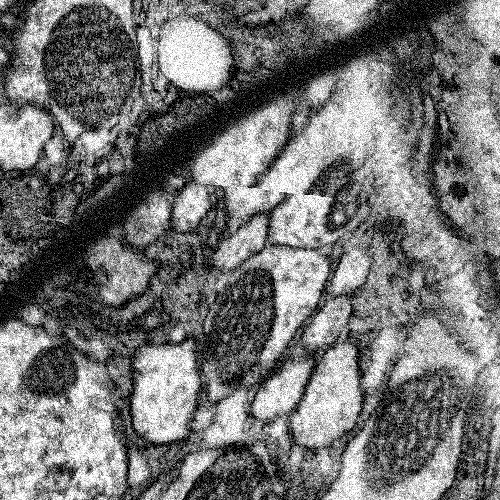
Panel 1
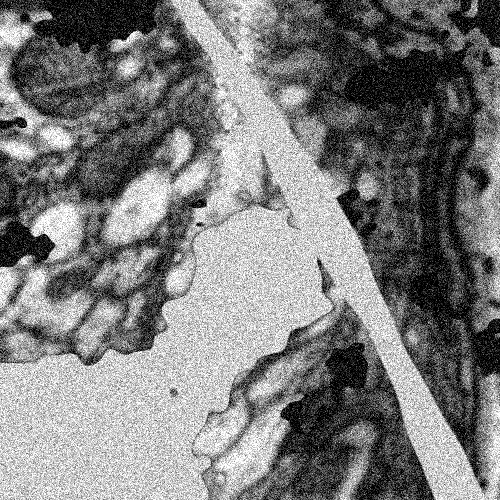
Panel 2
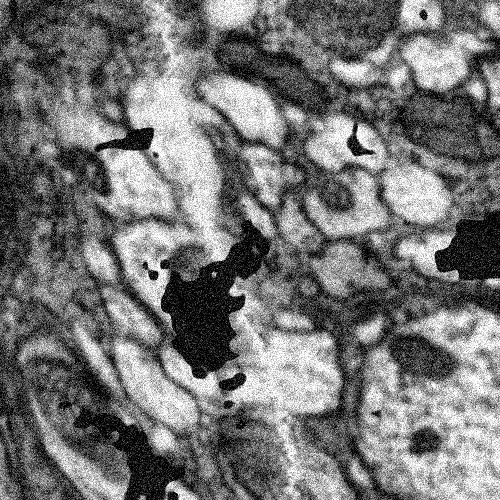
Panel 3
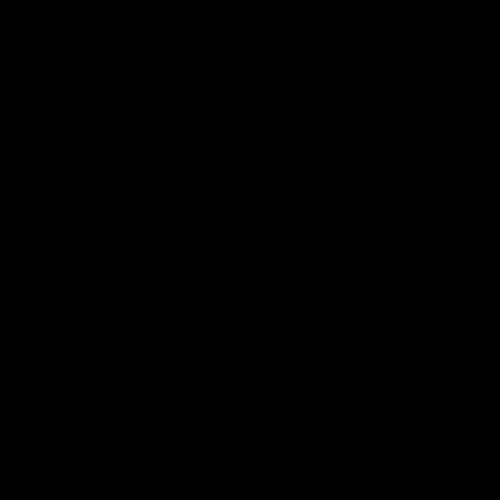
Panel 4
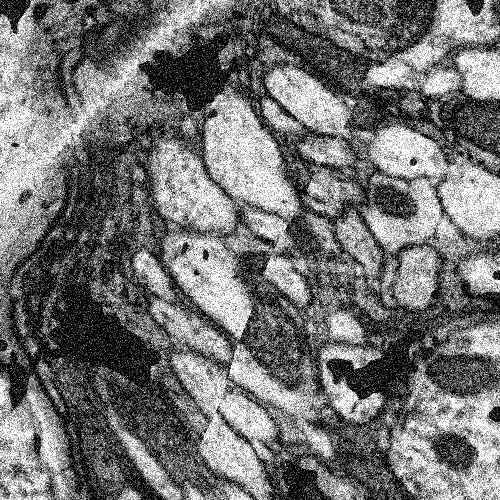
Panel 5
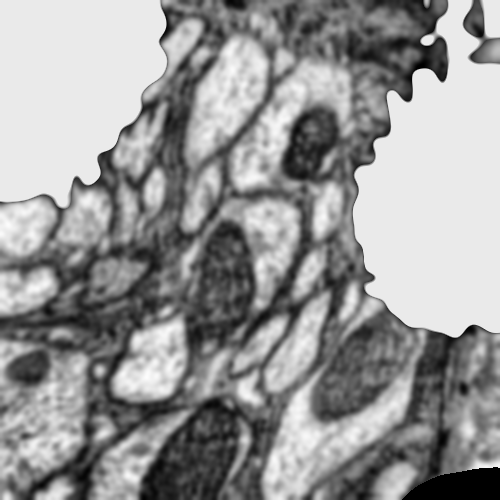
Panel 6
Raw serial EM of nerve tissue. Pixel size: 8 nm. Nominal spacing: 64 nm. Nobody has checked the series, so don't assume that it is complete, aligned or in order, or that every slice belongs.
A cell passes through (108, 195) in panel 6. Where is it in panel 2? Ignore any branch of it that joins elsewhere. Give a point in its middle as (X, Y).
(56, 300)

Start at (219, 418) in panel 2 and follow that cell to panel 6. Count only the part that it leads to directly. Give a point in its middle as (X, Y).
(256, 350)

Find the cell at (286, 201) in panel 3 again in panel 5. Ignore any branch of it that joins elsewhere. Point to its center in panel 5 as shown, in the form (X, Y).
(351, 234)

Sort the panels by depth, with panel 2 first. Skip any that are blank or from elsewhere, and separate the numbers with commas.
2, 5, 3, 1, 6

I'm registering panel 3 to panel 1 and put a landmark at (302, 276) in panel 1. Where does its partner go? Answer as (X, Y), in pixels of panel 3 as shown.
(137, 248)

